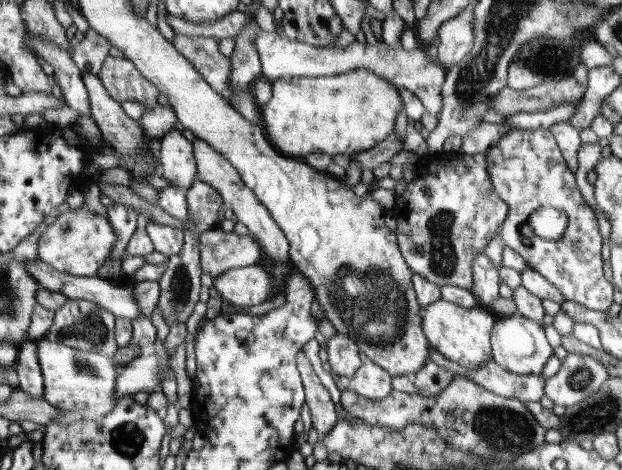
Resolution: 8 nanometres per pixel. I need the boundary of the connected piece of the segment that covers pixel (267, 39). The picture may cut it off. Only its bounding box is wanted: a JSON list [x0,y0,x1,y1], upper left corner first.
[255,29,447,118]

